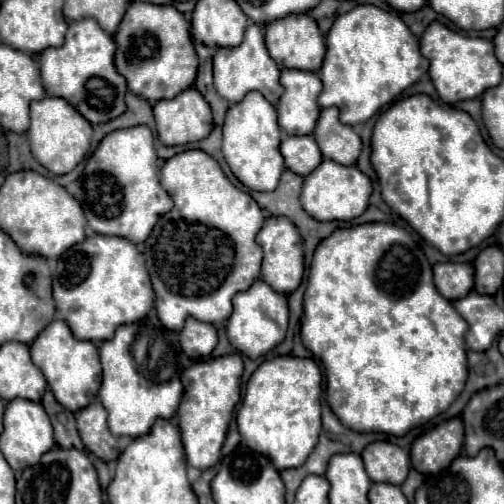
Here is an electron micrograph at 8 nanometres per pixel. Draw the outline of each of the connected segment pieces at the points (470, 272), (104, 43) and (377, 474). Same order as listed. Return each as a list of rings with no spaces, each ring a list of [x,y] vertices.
[[[436,263],[434,265],[436,289],[448,299],[456,301],[470,293],[474,287],[474,267],[468,263]]]
[[[94,19],[70,21],[62,47],[48,47],[40,53],[40,73],[48,97],[66,99],[88,123],[108,123],[126,111],[126,79],[114,65],[116,43]]]
[[[388,441],[370,443],[362,451],[364,467],[372,483],[398,483],[402,485],[410,471],[410,455]]]

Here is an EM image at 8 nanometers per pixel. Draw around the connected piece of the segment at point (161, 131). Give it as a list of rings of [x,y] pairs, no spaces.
[[[194,87],[174,99],[160,99],[154,105],[156,131],[164,145],[186,145],[200,141],[212,131],[212,111]]]

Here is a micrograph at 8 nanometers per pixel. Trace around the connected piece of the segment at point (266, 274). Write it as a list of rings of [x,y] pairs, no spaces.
[[[268,217],[260,233],[256,235],[256,243],[264,249],[264,261],[262,261],[262,279],[274,287],[278,293],[292,293],[304,275],[304,255],[302,255],[302,237],[294,223],[286,217]]]

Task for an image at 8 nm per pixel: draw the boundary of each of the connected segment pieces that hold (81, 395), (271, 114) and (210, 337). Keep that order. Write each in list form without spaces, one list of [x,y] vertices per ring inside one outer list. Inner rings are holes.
[[[60,319],[52,321],[42,331],[42,335],[38,335],[38,339],[32,343],[30,353],[32,353],[34,365],[46,375],[46,381],[60,405],[64,405],[70,411],[80,411],[92,401],[92,395],[96,397],[102,383],[98,349],[92,341],[76,339],[64,321]]]
[[[250,91],[240,103],[234,103],[224,121],[222,153],[232,173],[254,191],[274,191],[284,171],[284,157],[280,153],[282,131],[276,121],[276,109],[262,93]]]
[[[186,319],[186,327],[180,331],[180,343],[182,351],[186,351],[190,359],[210,357],[210,353],[218,345],[218,333],[210,323],[202,323],[198,319]]]

